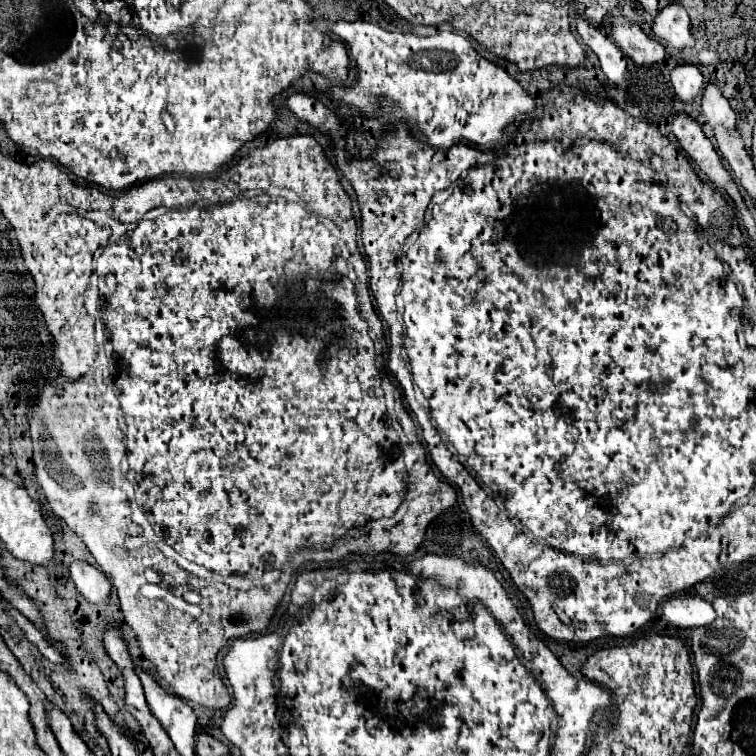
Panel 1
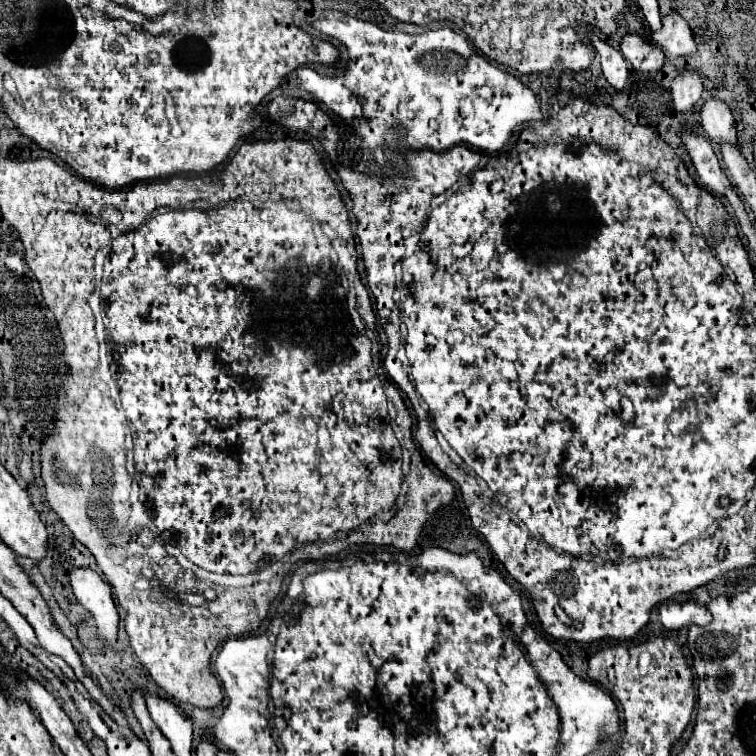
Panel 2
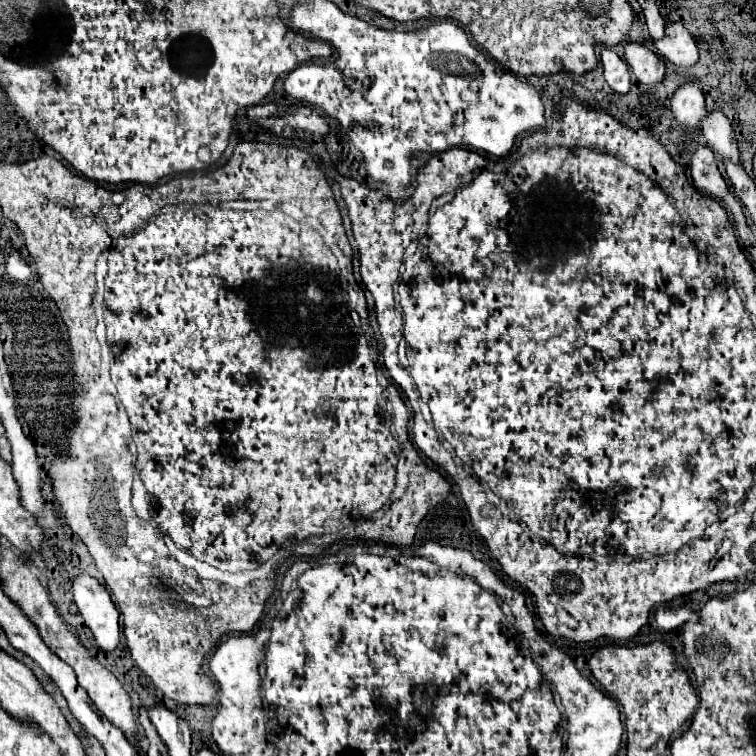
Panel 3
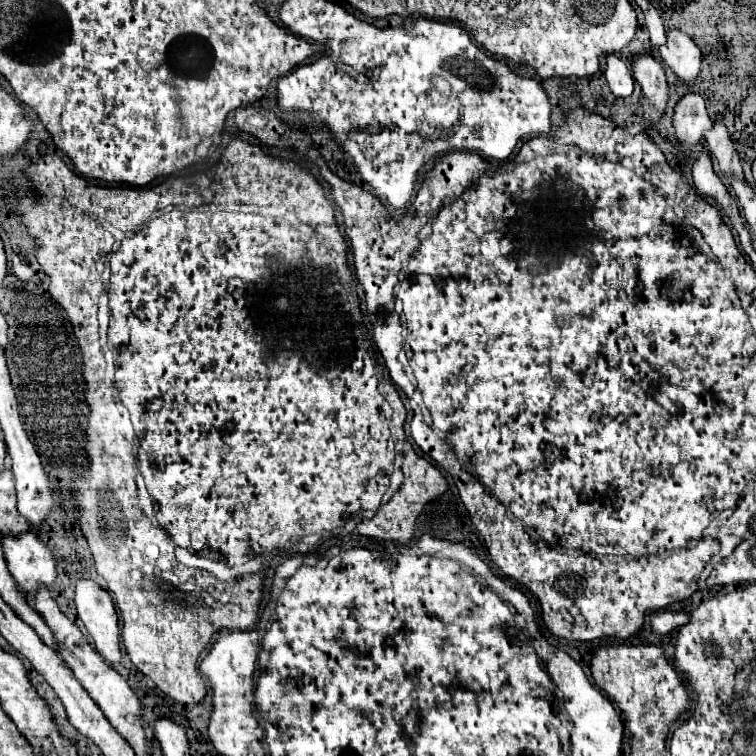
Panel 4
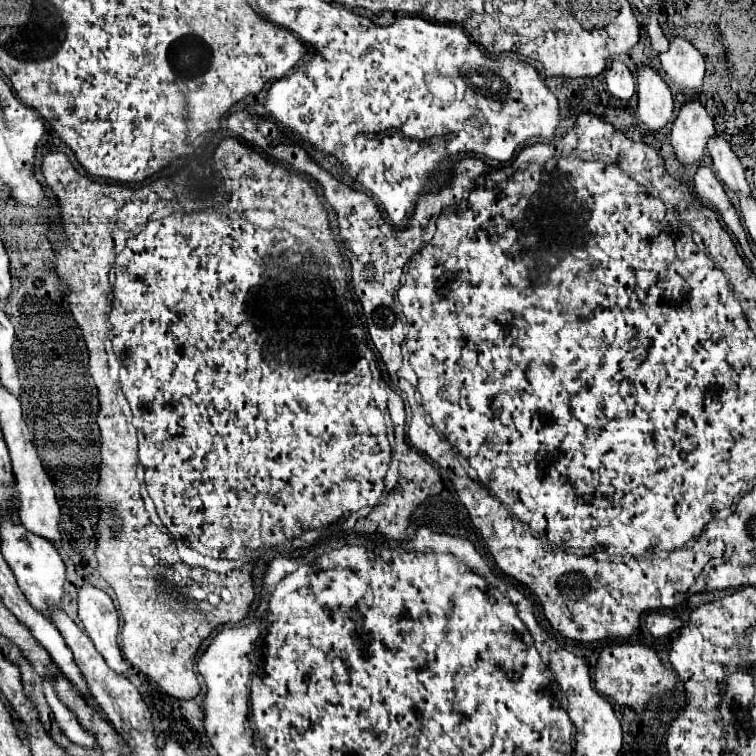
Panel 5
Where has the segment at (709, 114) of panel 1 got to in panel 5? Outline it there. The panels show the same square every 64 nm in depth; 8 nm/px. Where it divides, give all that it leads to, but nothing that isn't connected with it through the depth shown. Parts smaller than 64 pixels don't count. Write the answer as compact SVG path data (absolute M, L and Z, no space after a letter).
M716 134L708 140L708 152L714 162L714 170L718 178L732 190L732 192L750 192L748 182L744 178L744 170L740 166L738 156L732 152L730 144L722 134Z

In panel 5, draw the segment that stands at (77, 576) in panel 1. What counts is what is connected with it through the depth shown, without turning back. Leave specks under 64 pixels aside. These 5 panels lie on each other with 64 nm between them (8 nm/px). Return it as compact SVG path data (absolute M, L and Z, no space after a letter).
M84 584L78 590L78 618L106 664L110 664L116 672L126 672L128 662L122 658L118 646L120 624L112 598L104 590Z

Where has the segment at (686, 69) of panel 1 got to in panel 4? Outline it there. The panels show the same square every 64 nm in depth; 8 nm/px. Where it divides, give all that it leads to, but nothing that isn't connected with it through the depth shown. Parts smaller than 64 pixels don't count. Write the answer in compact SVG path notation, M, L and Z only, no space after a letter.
M688 92L674 106L674 128L676 138L682 146L696 146L704 132L712 128L712 120L706 112L706 102L700 94Z

